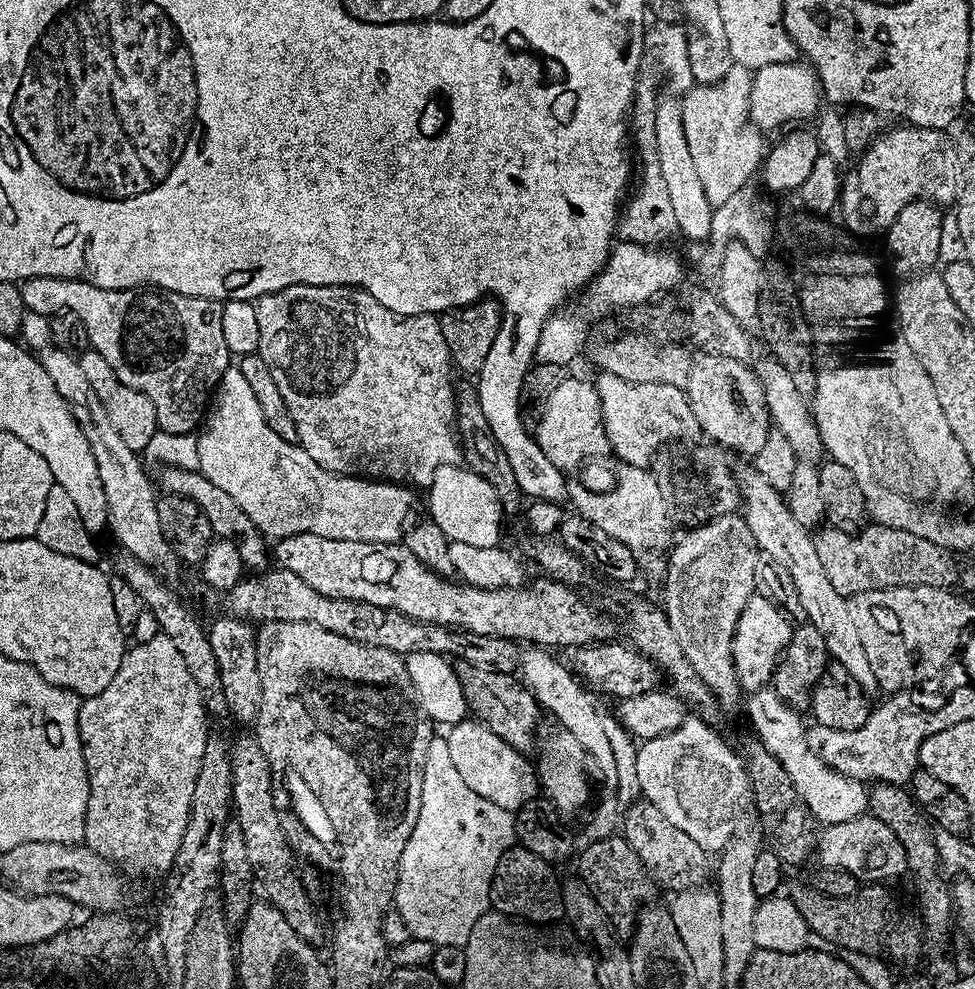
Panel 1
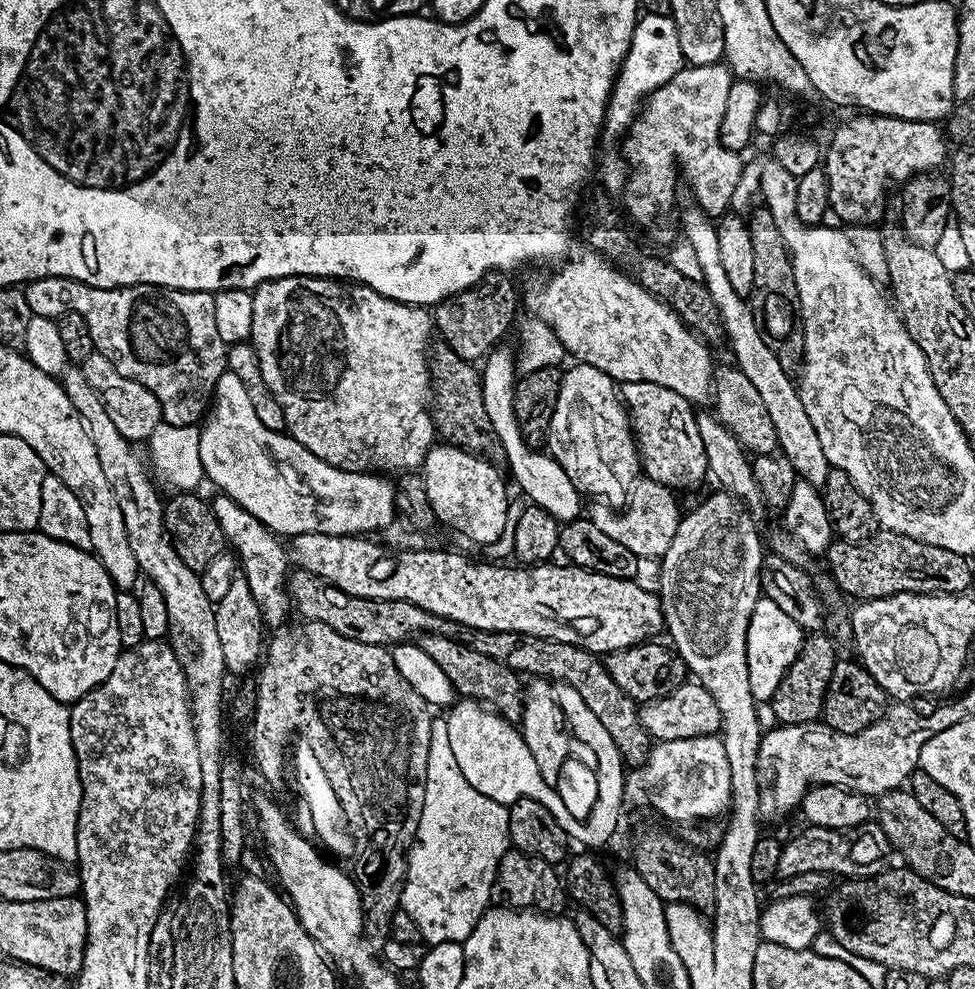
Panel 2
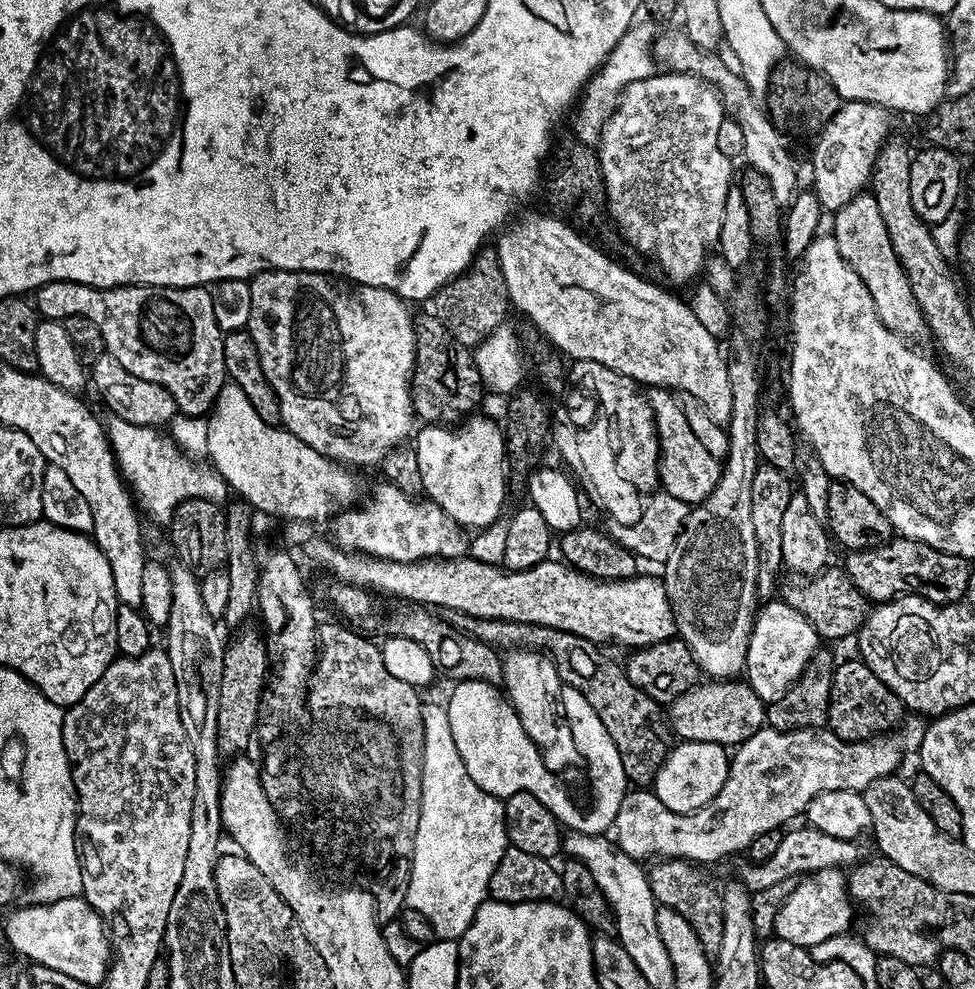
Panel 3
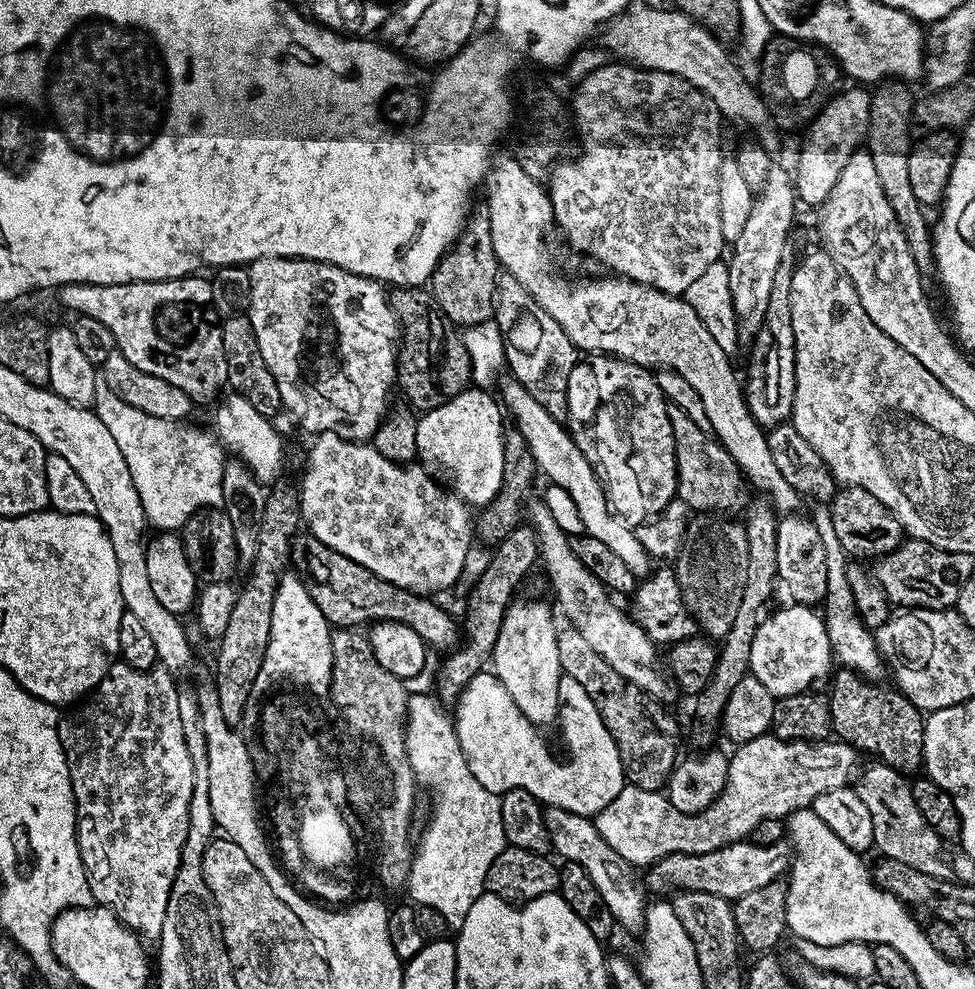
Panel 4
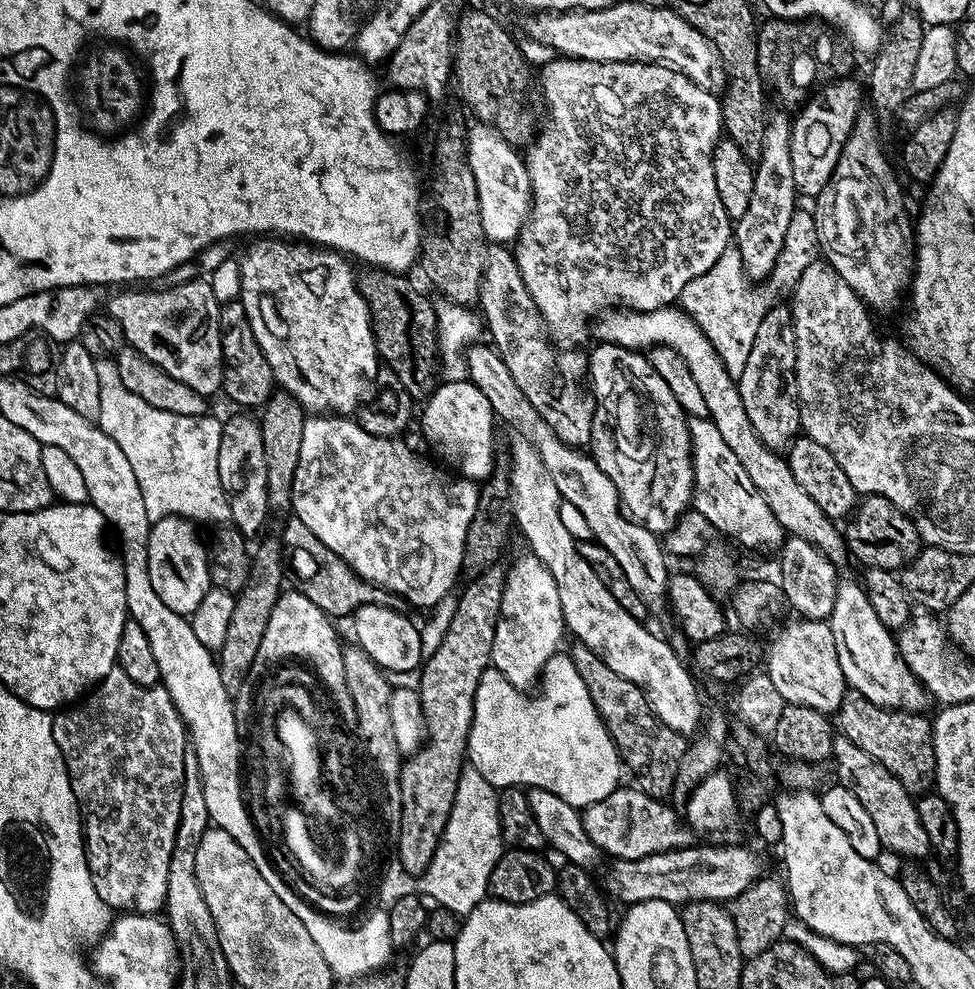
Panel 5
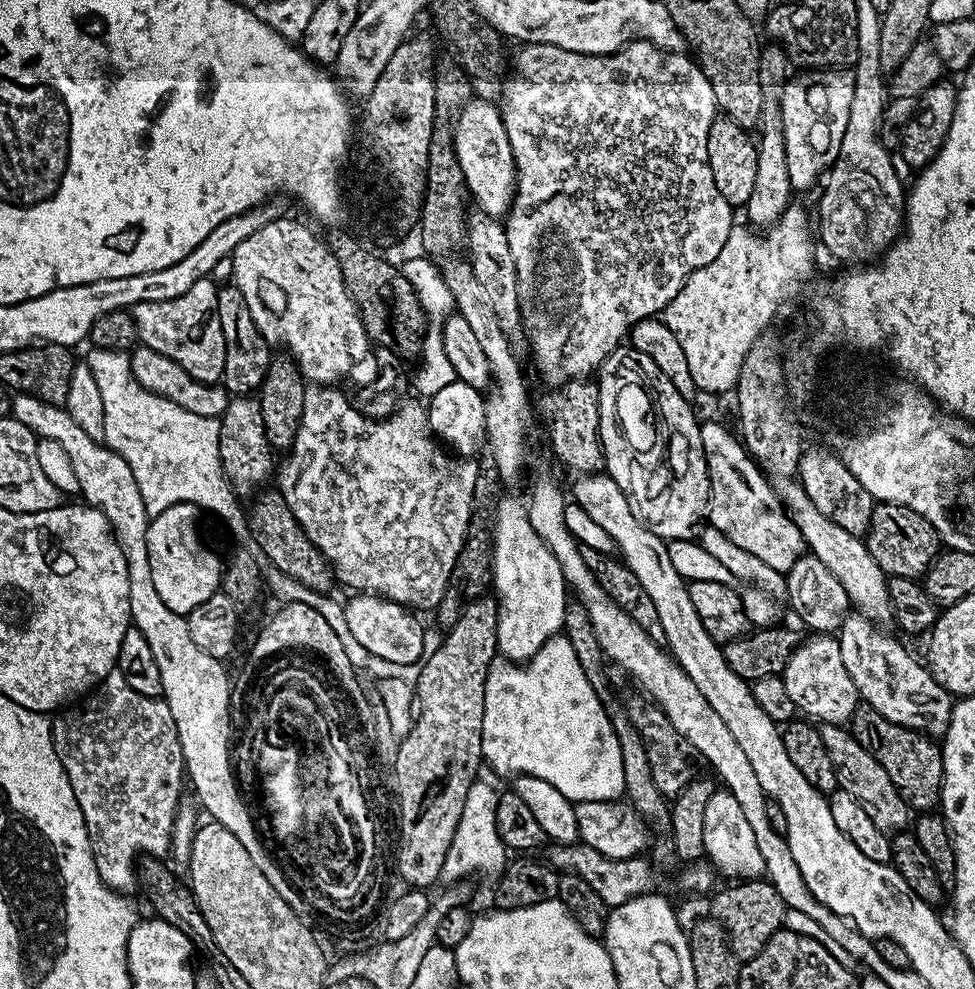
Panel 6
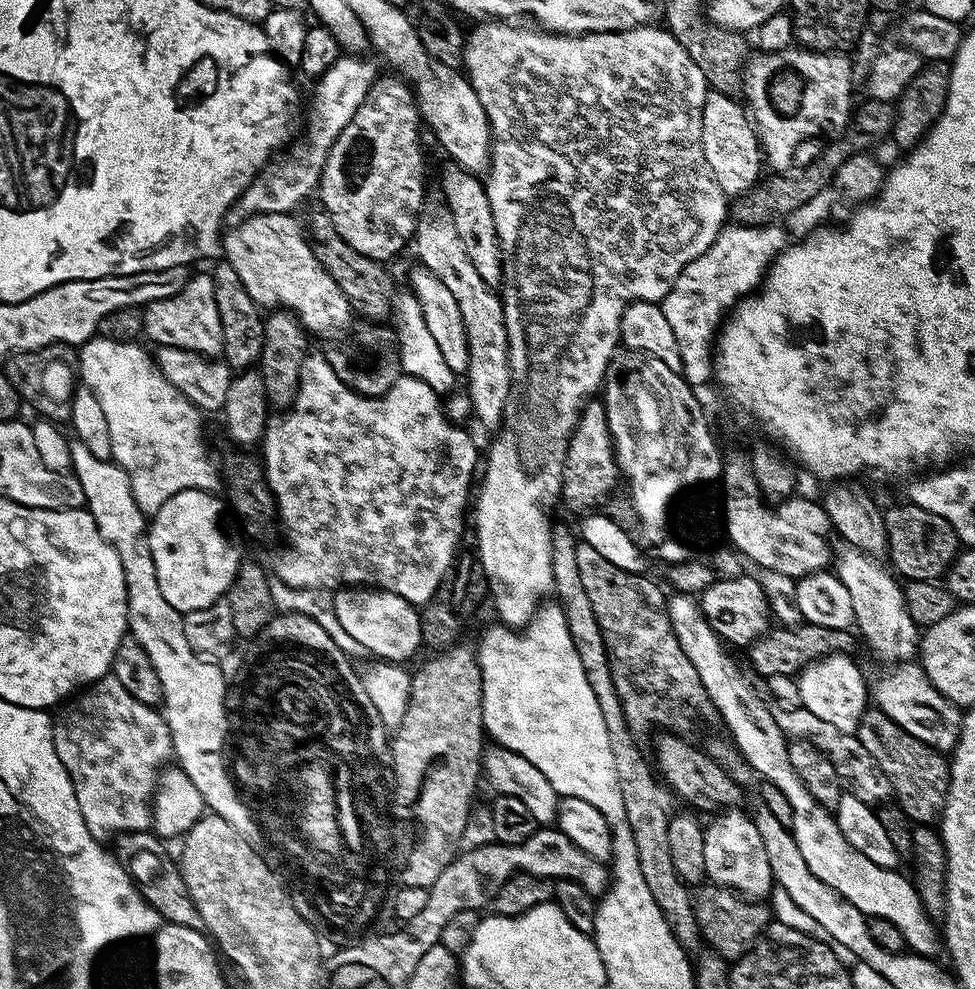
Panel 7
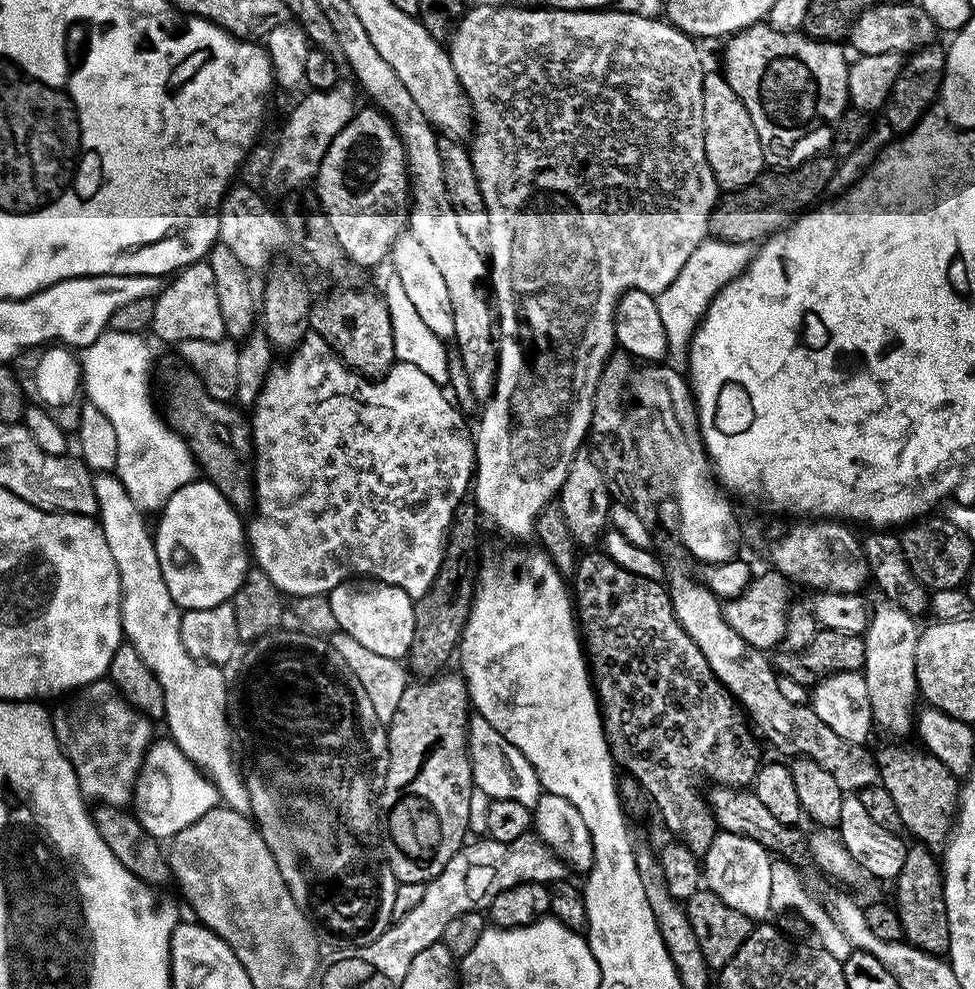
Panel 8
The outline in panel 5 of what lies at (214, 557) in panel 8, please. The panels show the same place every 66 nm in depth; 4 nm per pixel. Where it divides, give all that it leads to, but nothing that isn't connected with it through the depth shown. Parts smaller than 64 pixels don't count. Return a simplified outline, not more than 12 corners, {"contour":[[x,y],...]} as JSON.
{"contour":[[183,516],[153,523],[150,582],[179,616],[208,593],[209,549]]}

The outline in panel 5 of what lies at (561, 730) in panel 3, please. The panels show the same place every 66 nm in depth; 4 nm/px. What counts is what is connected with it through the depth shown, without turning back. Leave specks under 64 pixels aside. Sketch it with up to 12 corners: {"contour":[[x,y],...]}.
{"contour":[[537,556],[507,565],[491,667],[528,690],[566,636]]}

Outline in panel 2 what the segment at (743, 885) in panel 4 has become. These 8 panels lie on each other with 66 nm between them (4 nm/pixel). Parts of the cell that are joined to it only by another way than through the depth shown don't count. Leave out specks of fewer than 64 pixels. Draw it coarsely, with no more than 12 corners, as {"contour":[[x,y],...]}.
{"contour":[[876,822],[804,826],[783,841],[781,877],[884,871],[888,838]]}

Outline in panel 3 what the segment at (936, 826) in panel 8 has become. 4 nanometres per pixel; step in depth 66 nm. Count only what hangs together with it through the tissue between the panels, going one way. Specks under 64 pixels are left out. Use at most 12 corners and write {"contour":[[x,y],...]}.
{"contour":[[859,658],[832,670],[827,727],[870,740],[904,703]]}

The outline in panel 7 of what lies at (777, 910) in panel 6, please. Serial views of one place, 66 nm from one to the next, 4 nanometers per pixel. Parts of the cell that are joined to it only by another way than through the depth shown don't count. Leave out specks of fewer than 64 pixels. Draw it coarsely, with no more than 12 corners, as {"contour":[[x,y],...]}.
{"contour":[[709,883],[694,900],[703,943],[741,960],[769,905]]}

